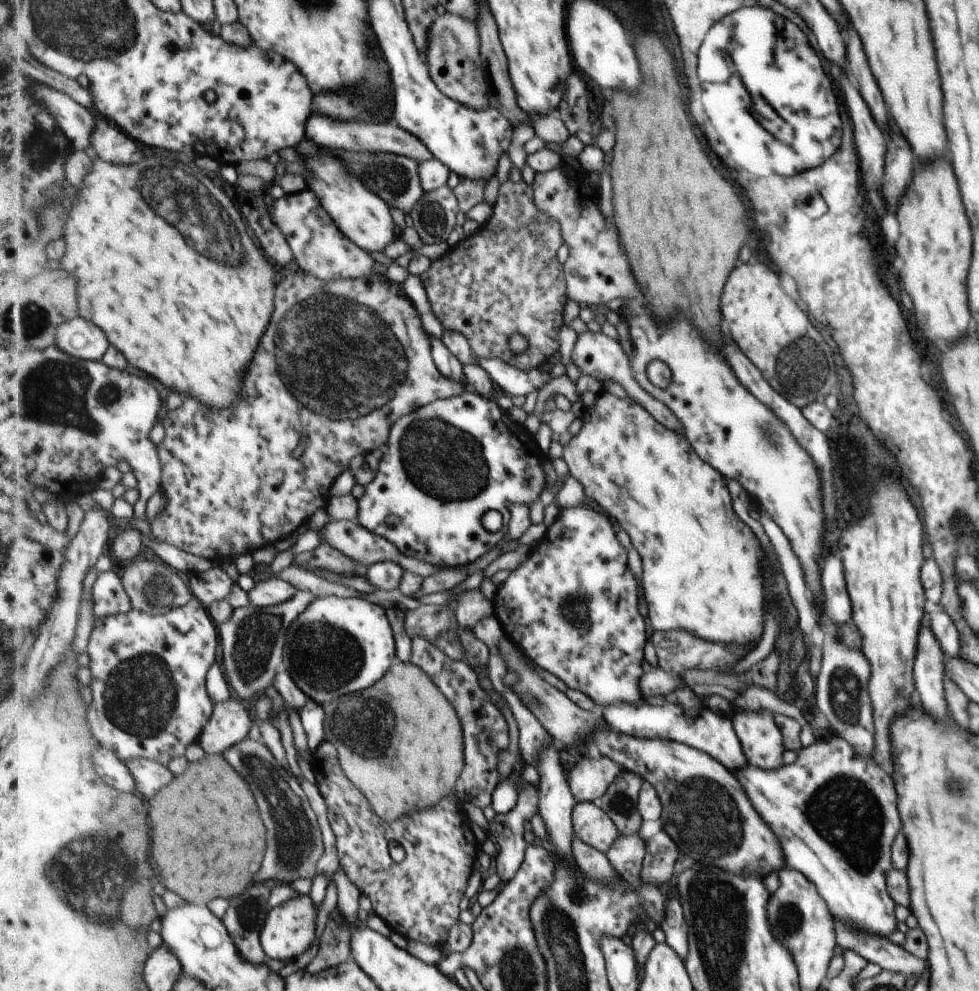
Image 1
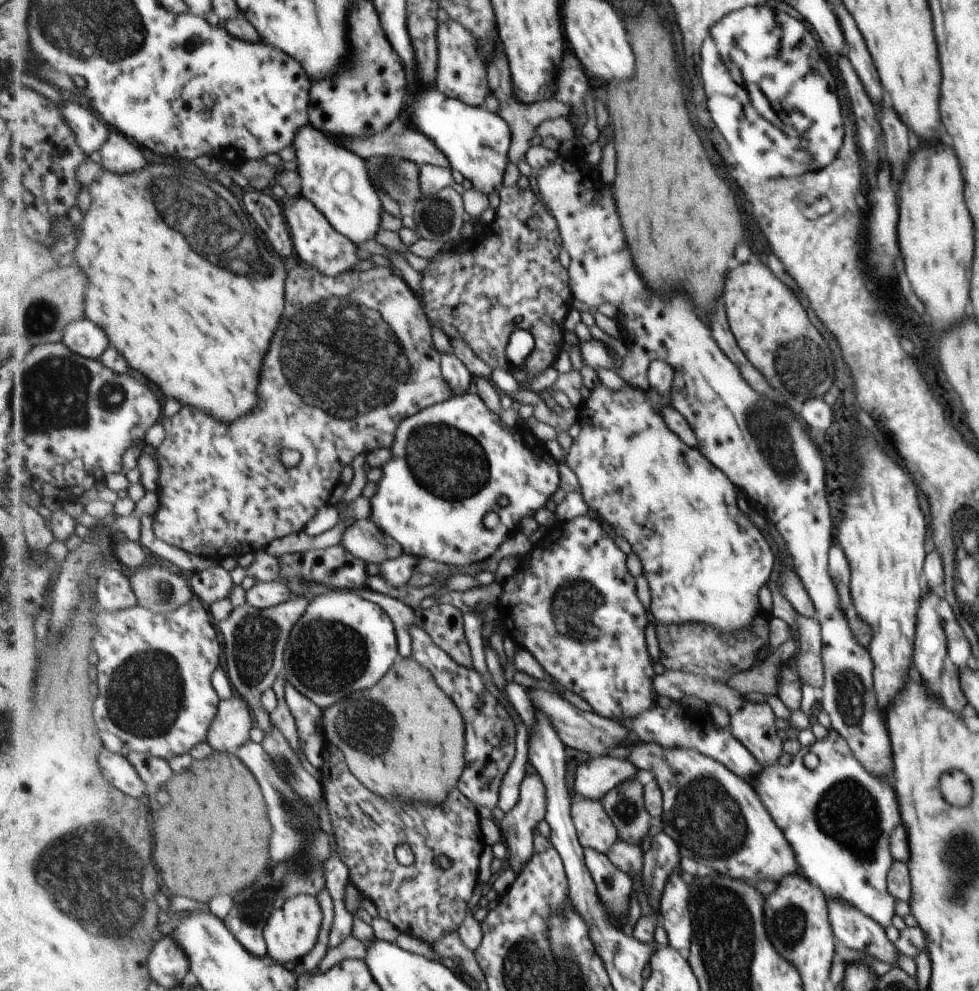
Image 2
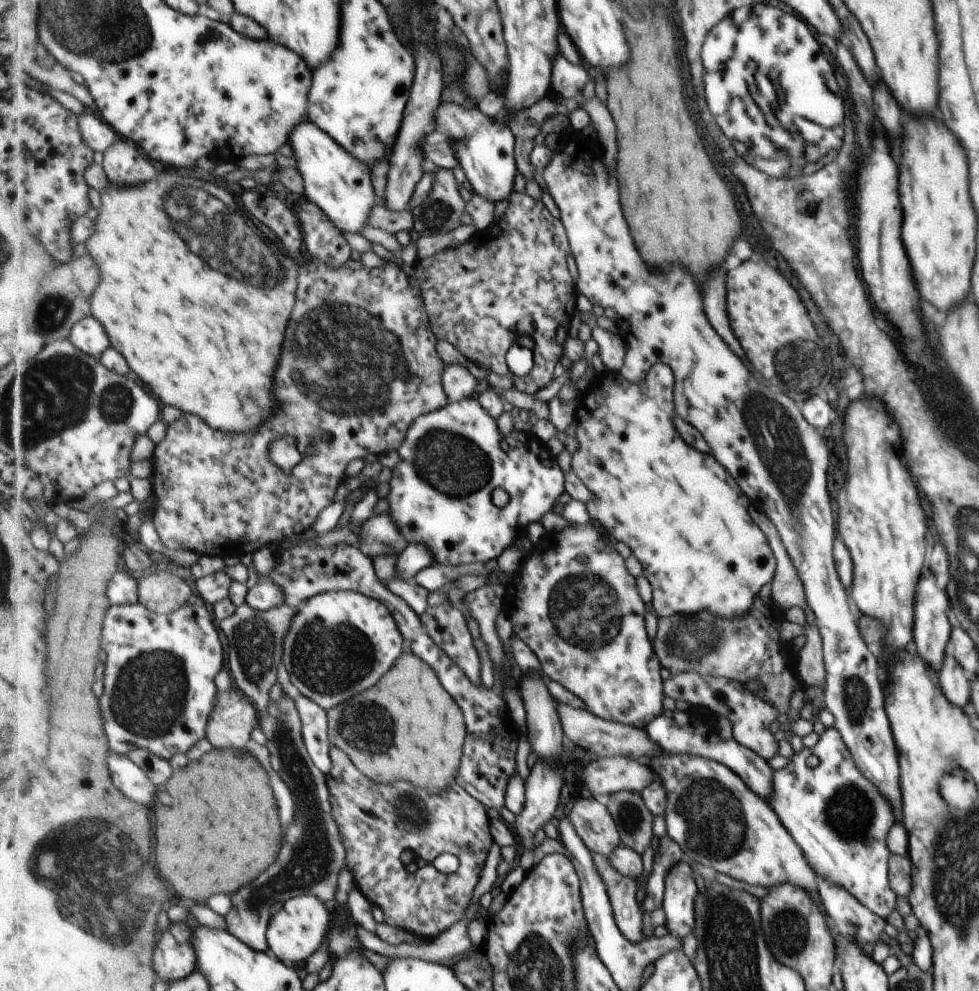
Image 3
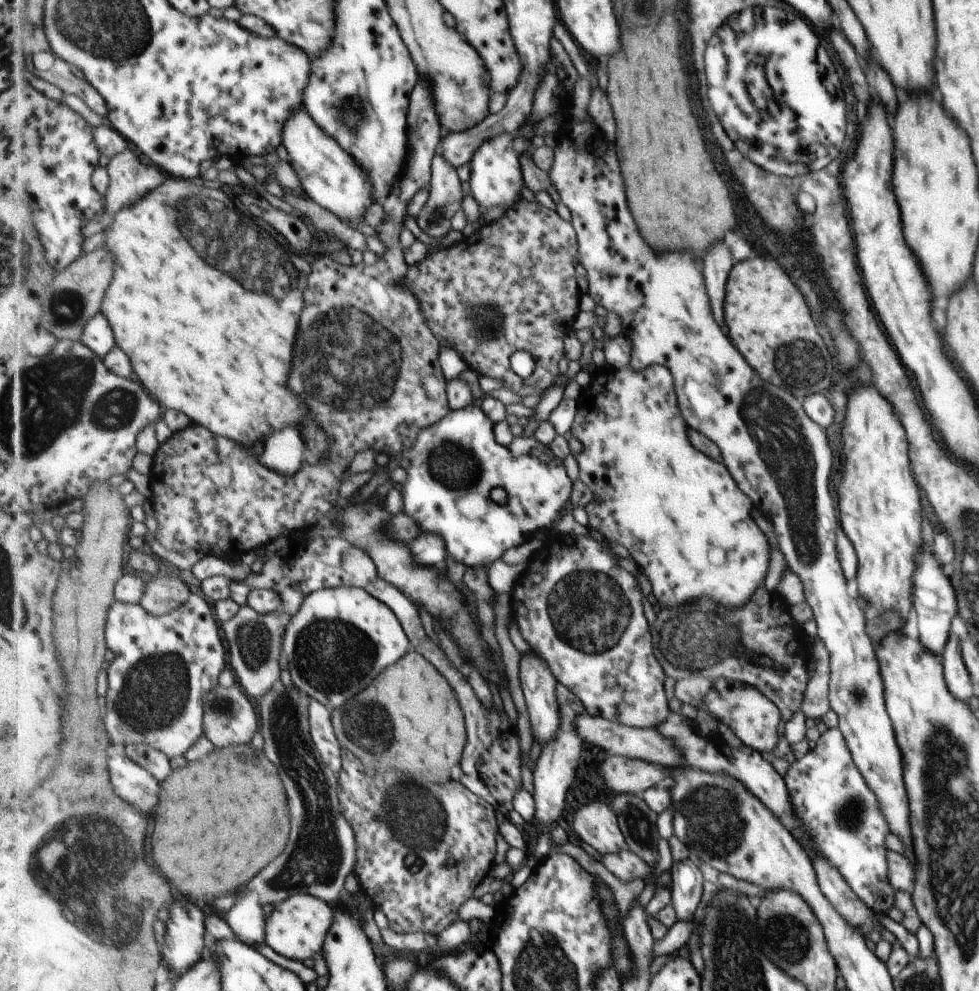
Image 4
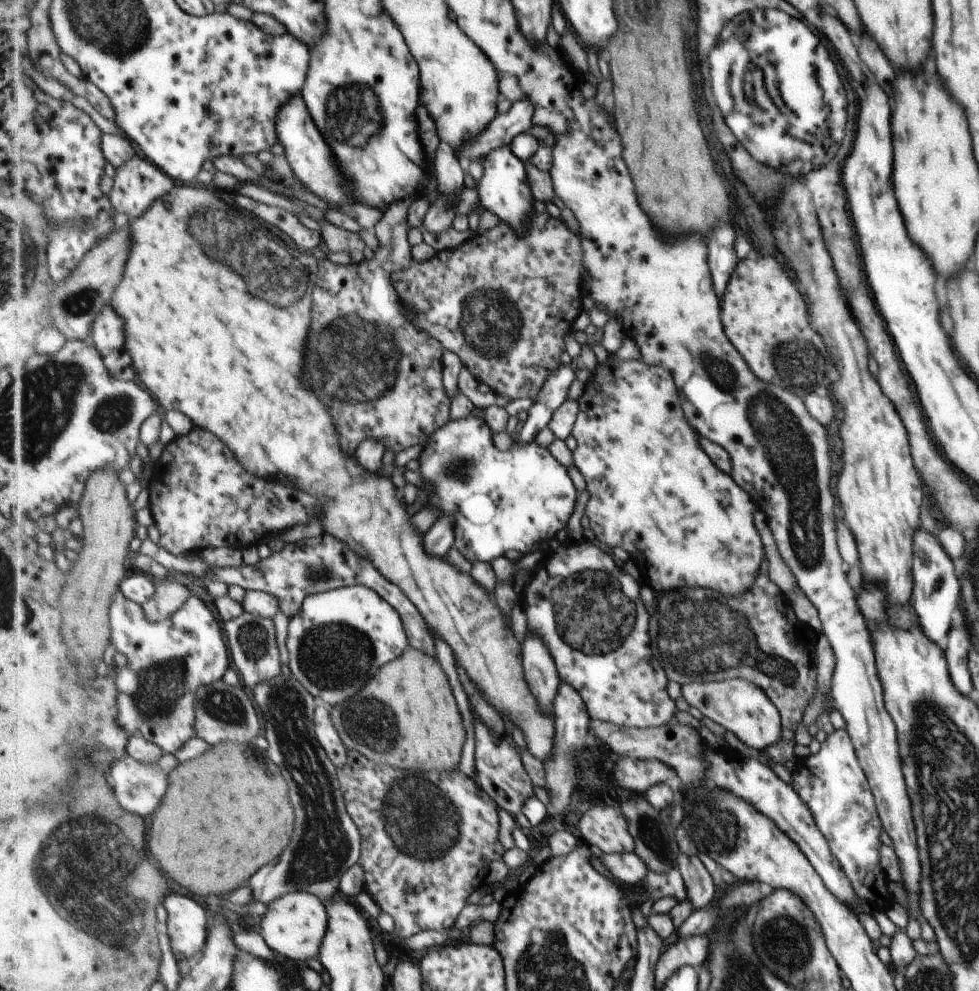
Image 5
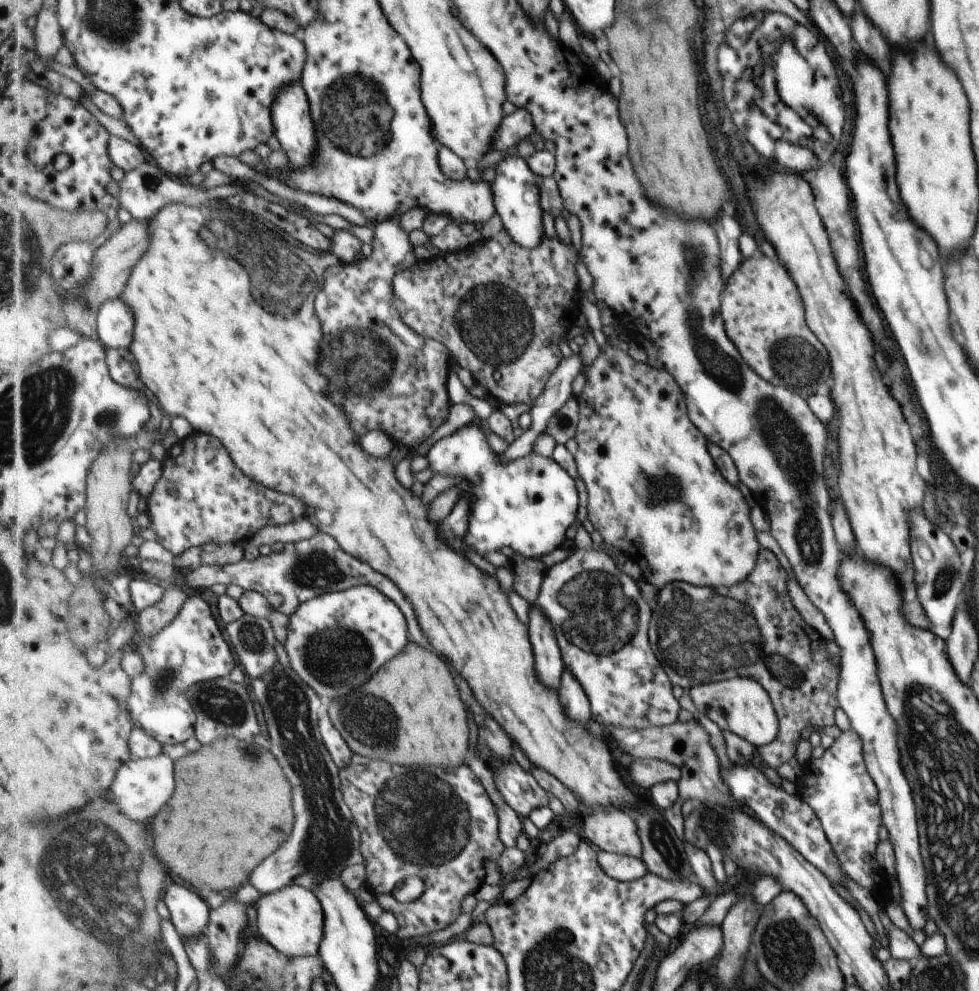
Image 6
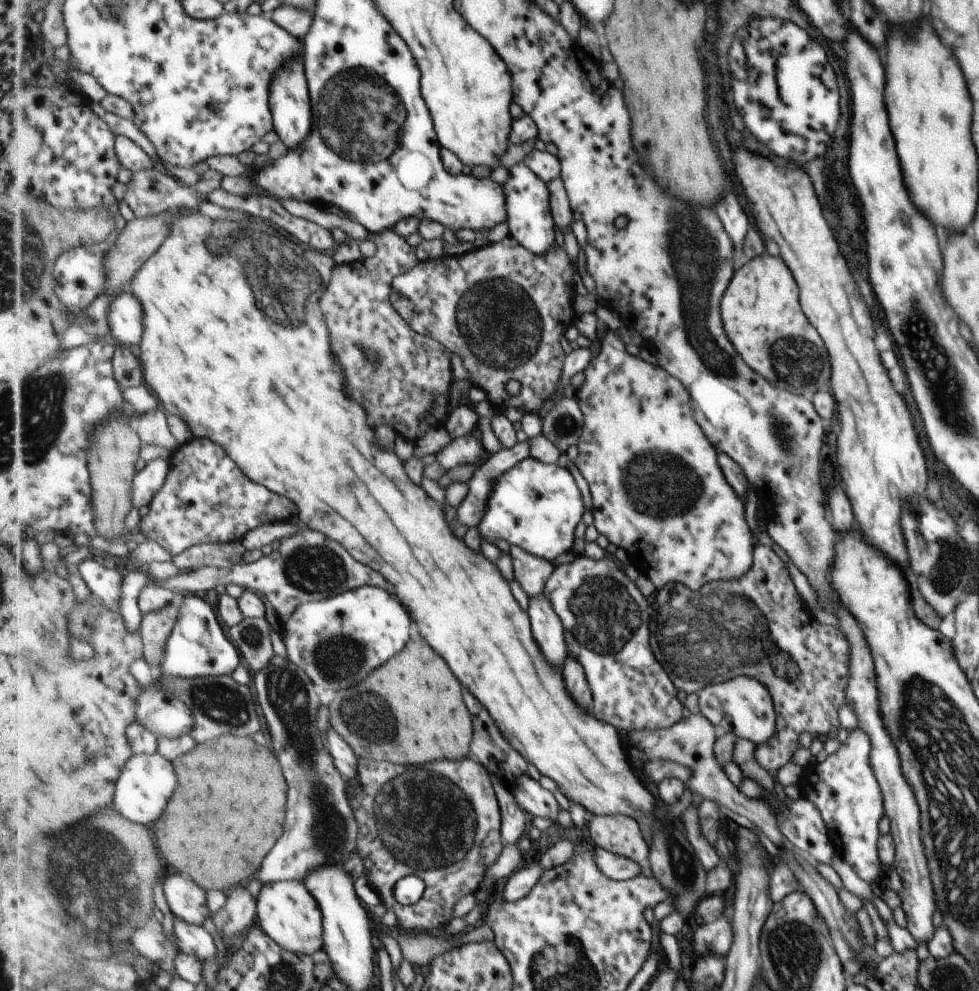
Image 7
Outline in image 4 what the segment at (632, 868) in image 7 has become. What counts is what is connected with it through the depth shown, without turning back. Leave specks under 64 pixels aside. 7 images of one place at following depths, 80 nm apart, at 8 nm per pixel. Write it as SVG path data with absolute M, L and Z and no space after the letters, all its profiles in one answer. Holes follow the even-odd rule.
M629 848L604 855L601 862L614 876L625 883L637 880L637 878L645 880L651 872L651 866Z

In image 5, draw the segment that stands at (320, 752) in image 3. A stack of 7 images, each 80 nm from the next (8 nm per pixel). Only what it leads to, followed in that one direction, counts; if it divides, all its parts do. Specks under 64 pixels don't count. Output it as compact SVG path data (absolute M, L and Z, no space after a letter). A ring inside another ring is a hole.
M317 704L315 708L315 736L325 750L327 758L331 760L337 770L347 765L347 748L341 740L332 720L331 709L323 704Z

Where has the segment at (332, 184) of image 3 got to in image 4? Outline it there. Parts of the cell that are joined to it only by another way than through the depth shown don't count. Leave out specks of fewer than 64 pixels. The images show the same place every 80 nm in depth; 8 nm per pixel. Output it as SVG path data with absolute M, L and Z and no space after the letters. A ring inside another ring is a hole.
M305 108L297 111L284 126L284 148L303 183L306 195L333 212L342 221L361 222L365 210L375 202L369 176L355 164L352 156L317 124Z

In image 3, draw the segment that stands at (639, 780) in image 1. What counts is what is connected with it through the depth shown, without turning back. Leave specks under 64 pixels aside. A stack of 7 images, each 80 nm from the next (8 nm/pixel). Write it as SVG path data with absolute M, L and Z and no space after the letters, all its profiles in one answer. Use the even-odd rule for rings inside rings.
M621 791L605 798L609 812L619 825L623 844L643 854L655 834L653 834L653 812L643 800L642 793Z

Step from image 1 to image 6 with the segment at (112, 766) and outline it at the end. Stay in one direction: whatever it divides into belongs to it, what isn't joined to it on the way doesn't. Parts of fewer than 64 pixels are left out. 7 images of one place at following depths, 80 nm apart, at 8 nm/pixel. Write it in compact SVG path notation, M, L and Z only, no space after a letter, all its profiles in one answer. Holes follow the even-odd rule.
M164 751L155 758L132 759L121 766L113 780L110 794L120 812L137 823L153 820L175 792L173 758Z

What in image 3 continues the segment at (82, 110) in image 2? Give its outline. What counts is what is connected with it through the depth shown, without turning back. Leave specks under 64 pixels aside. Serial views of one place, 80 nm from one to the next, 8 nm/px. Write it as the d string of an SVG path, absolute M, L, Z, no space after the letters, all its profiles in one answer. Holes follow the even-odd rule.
M91 110L85 116L79 116L80 125L85 142L94 150L94 152L107 153L122 136L118 134L107 122L99 120Z

